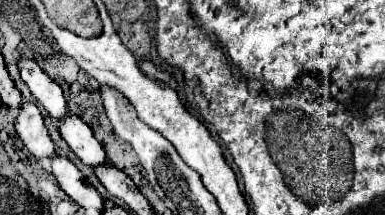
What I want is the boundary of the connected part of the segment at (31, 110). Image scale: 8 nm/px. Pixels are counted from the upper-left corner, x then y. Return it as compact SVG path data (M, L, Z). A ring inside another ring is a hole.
M22 105L20 115L16 117L16 133L36 159L52 159L54 155L58 155L56 143L52 141L48 127L36 105Z

